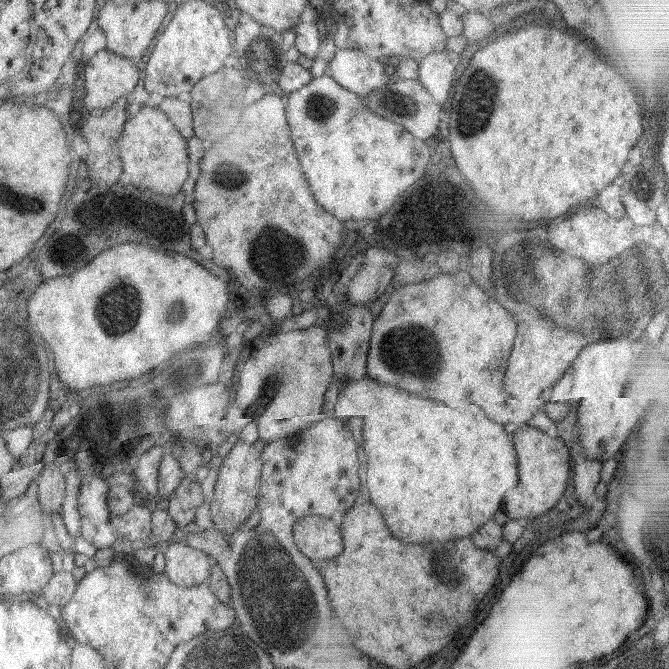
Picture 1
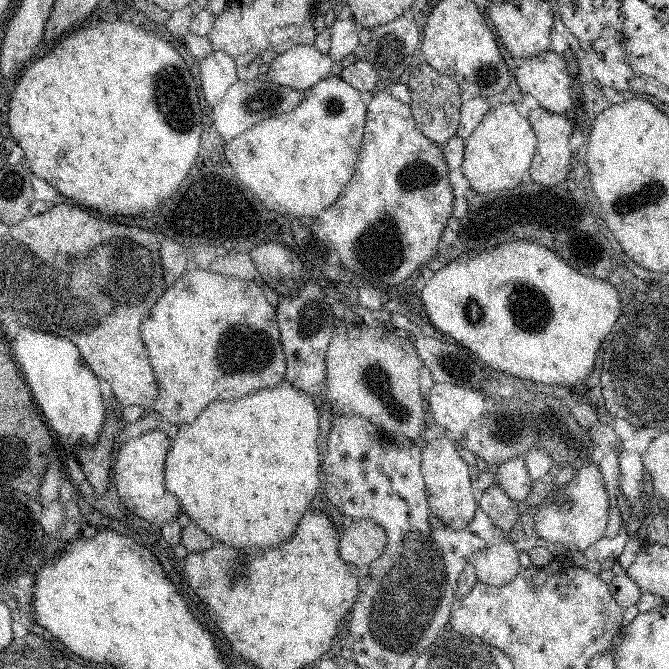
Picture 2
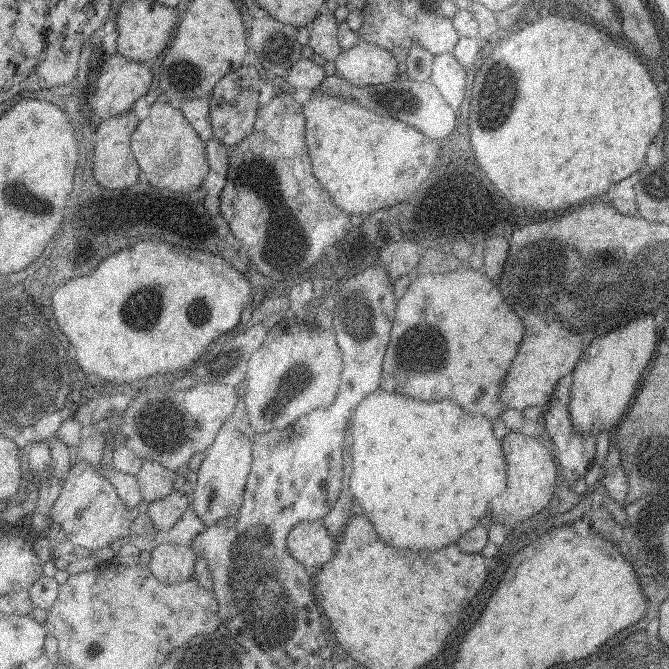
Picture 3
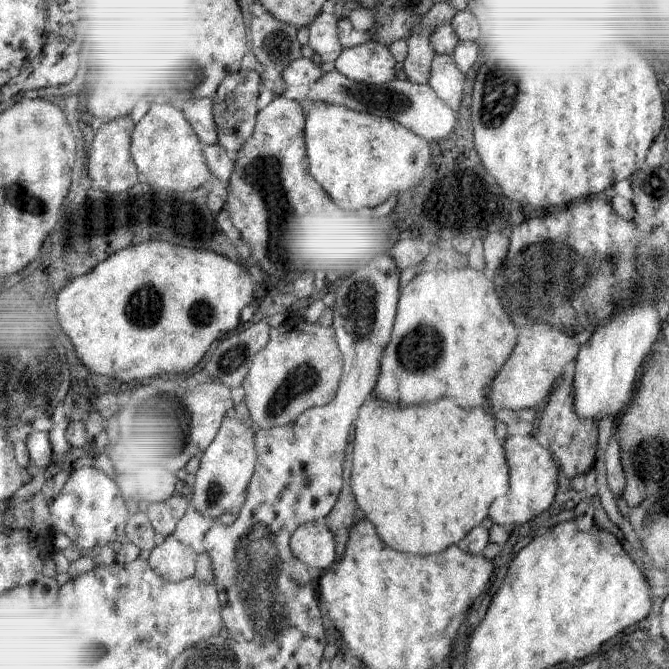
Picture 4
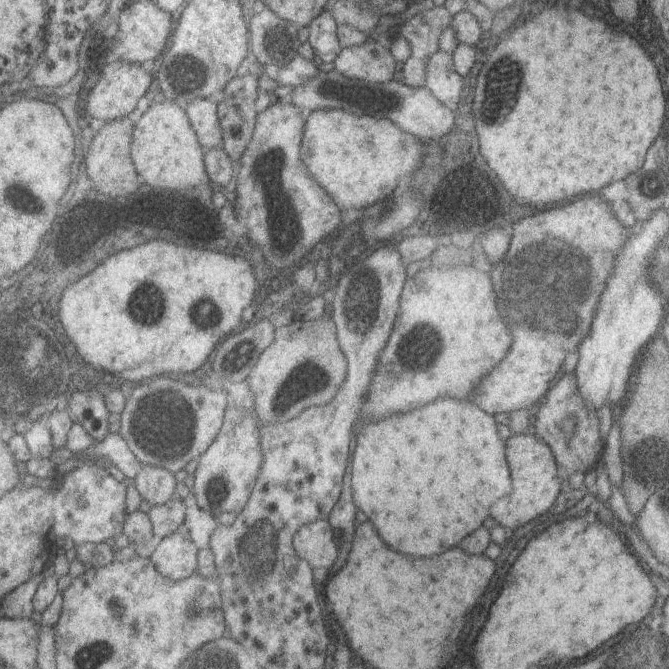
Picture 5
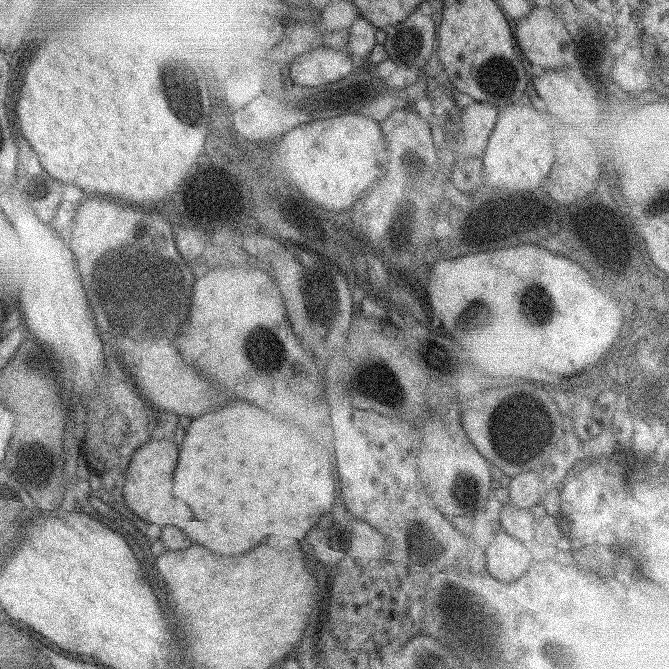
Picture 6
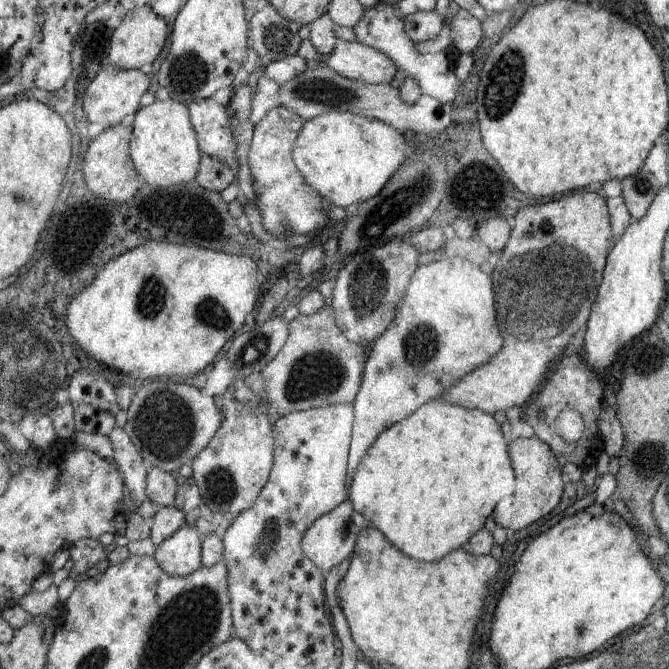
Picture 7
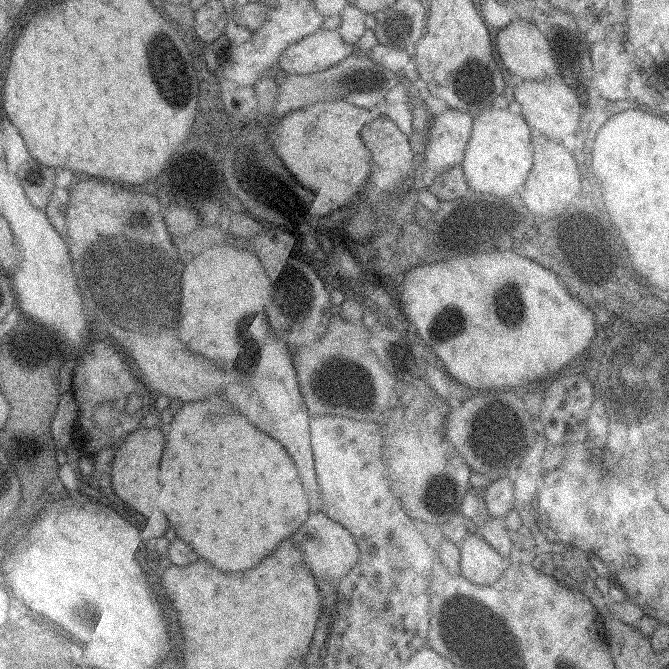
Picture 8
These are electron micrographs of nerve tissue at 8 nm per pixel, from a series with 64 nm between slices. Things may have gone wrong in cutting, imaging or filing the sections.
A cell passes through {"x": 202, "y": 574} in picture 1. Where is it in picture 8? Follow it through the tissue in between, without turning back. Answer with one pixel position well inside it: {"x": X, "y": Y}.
{"x": 478, "y": 563}

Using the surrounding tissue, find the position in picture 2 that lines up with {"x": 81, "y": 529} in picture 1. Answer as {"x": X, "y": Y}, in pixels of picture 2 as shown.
{"x": 603, "y": 531}

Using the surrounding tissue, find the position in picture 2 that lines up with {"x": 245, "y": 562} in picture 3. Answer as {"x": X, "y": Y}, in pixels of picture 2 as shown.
{"x": 423, "y": 562}

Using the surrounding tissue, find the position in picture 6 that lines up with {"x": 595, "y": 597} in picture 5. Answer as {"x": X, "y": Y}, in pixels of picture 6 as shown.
{"x": 57, "y": 593}

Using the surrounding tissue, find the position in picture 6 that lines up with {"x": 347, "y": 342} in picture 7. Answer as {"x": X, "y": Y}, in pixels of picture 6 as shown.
{"x": 337, "y": 346}

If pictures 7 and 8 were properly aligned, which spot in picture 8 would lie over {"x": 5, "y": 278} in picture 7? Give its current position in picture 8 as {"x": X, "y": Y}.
{"x": 657, "y": 288}

